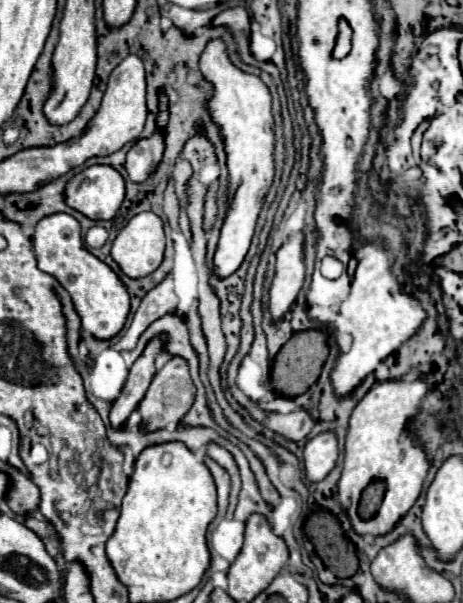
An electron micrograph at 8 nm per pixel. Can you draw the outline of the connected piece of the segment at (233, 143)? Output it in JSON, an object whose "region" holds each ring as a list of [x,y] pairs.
{"region":[[[210,41],[200,57],[202,77],[212,85],[212,95],[206,103],[210,119],[218,125],[224,137],[224,153],[228,167],[228,211],[220,229],[220,241],[214,253],[214,267],[218,279],[230,277],[244,261],[258,213],[262,209],[264,197],[274,179],[274,119],[272,119],[272,99],[268,87],[256,77],[238,71],[228,55],[222,41]]]}

